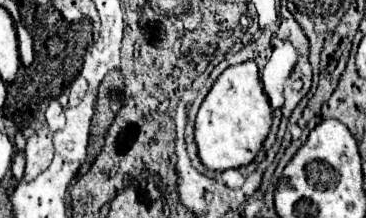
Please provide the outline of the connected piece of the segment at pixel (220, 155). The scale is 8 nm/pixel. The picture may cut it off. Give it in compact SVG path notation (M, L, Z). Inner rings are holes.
M253 61L227 67L199 107L195 141L207 169L225 171L249 165L263 147L273 121L273 107L263 91L259 67Z

